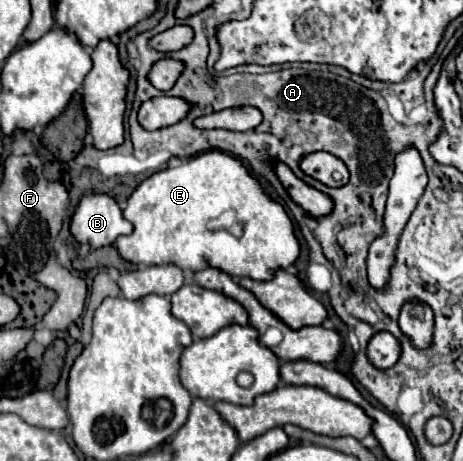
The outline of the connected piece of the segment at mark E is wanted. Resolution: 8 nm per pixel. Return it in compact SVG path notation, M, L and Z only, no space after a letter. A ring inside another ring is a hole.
M202 152L198 156L184 158L178 166L152 174L128 198L124 218L134 224L134 232L130 236L120 236L116 240L116 248L124 260L134 264L178 264L178 268L188 268L194 272L210 266L230 274L232 278L248 276L254 280L272 280L278 270L286 270L300 256L300 244L294 234L294 224L286 210L266 194L262 184L250 174L244 162L236 156L230 156L228 152ZM230 208L238 212L238 220L244 224L242 238L234 238L226 230L206 230L208 220L218 218L218 214Z

